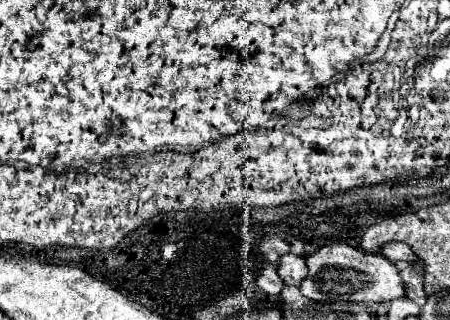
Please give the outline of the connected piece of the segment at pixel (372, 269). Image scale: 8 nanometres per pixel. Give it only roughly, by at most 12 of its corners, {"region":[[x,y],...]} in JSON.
{"region":[[327,243],[305,257],[299,291],[313,301],[405,295],[381,255]]}

